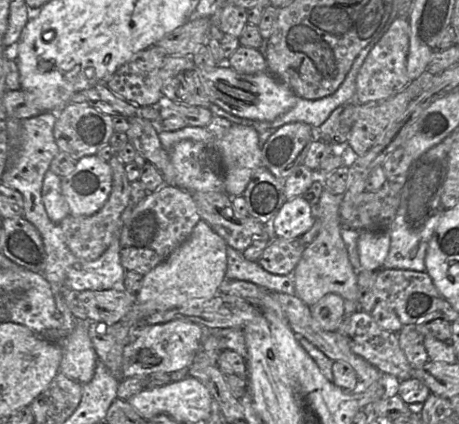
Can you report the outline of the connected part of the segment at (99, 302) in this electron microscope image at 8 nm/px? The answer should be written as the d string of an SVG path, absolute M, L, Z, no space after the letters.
M84 290L76 293L91 322L113 326L123 319L136 302L136 294L117 290Z

